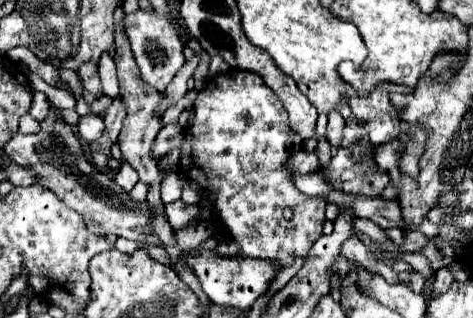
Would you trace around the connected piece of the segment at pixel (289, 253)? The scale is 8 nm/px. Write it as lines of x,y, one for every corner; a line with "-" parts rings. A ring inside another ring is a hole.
230,69
206,81
204,89
198,93
194,101
194,125
182,139
182,157
178,163
184,175
188,173
206,193
216,197
214,207
230,237
240,245
238,255
252,259
278,259
282,269
290,267
294,257
306,257
316,239
320,239
326,209
324,199
304,195
292,185
286,169
286,161
290,157
288,135
290,125
286,109
274,91
262,83
262,77
252,71

